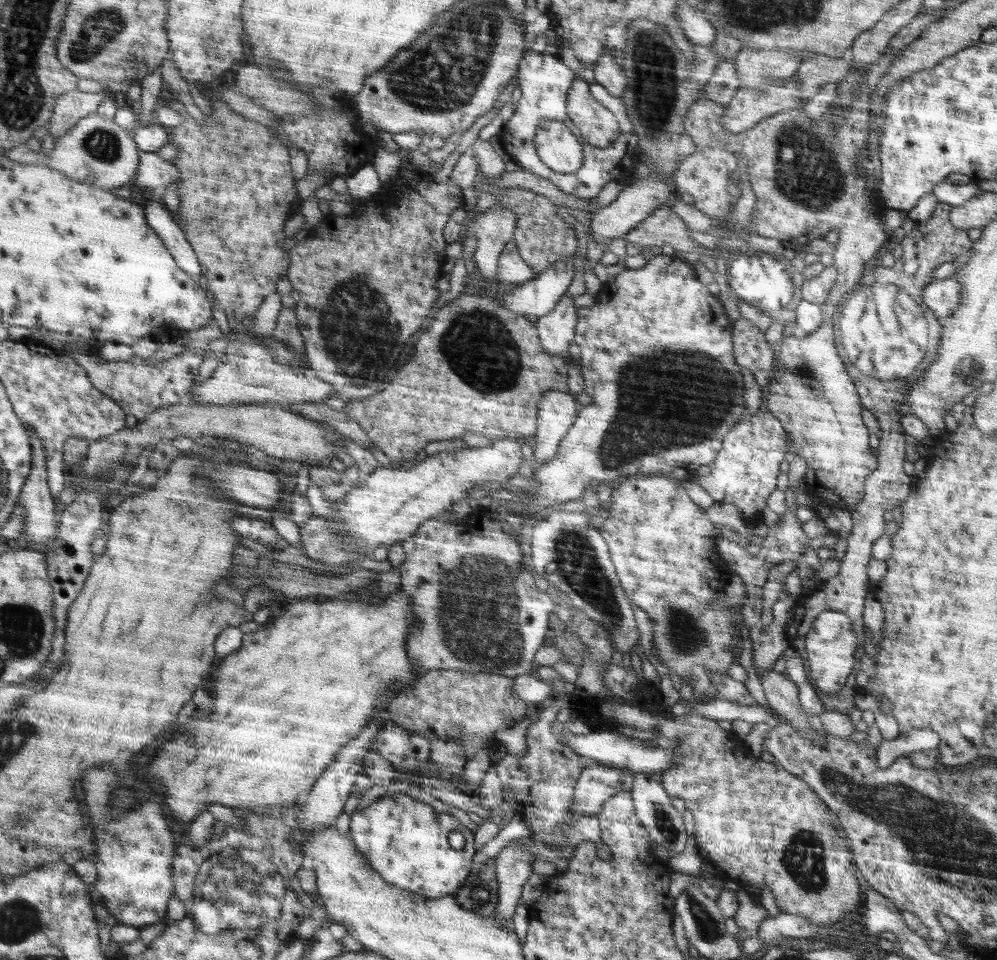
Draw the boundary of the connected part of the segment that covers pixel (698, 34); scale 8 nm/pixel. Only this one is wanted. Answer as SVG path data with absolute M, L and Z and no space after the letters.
M680 4L676 8L676 20L680 22L680 28L684 30L684 35L692 43L702 46L712 46L714 43L716 30L698 8L692 8L688 4Z

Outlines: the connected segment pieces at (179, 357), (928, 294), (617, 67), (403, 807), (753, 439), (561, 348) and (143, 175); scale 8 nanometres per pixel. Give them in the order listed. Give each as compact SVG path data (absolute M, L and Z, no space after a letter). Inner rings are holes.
M85 349L76 350L78 352L74 357L88 370L92 383L116 399L129 415L134 415L139 421L146 420L146 417L162 407L185 402L200 377L200 369L203 368L206 357L204 353L184 350L168 359L158 359L156 353L149 359L135 354L132 359L114 362L106 360L97 349L93 349L92 354L88 354L89 351L86 351L86 354L80 352Z
M954 276L932 280L922 289L922 301L932 310L936 320L943 323L960 305L960 297L962 297L960 291L962 286Z
M604 49L599 60L594 63L595 82L602 84L612 96L622 98L626 89L626 74L621 67L621 59L614 50Z
M393 794L391 796L380 796L372 804L360 811L354 811L350 817L349 834L354 840L359 854L366 854L369 862L376 864L376 871L382 875L384 881L396 887L402 887L407 891L422 895L427 899L440 898L446 895L452 895L454 890L460 888L464 878L470 874L472 858L476 854L474 840L472 840L472 831L460 823L458 818L450 813L433 814L433 808L424 802L416 800L410 794ZM460 832L464 836L464 847L456 850L448 843L448 834Z
M761 409L754 414L749 415L743 421L740 421L735 428L723 439L723 446L719 450L715 461L710 464L711 472L708 477L694 477L694 482L700 484L710 496L723 506L728 508L734 504L740 510L740 517L743 522L751 525L754 524L754 516L758 516L766 508L766 500L774 490L776 490L776 478L780 474L780 462L786 456L786 429L782 428L783 422L774 417L770 411Z
M563 295L556 306L548 314L539 317L536 323L544 352L569 358L568 348L575 337L578 320L574 298Z
M143 151L141 162L133 187L136 197L151 192L160 193L183 178L174 161L165 160L157 153Z

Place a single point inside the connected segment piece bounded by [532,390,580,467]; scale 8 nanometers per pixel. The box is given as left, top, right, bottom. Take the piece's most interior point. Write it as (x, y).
(558, 410)

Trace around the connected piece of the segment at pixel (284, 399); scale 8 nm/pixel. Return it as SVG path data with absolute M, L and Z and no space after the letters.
M232 337L227 352L222 355L222 364L212 378L206 380L193 395L193 404L242 405L250 403L278 403L287 408L293 403L302 406L308 401L325 402L331 395L339 396L330 384L311 374L300 374L290 366L274 362L271 353L258 342L241 337Z

